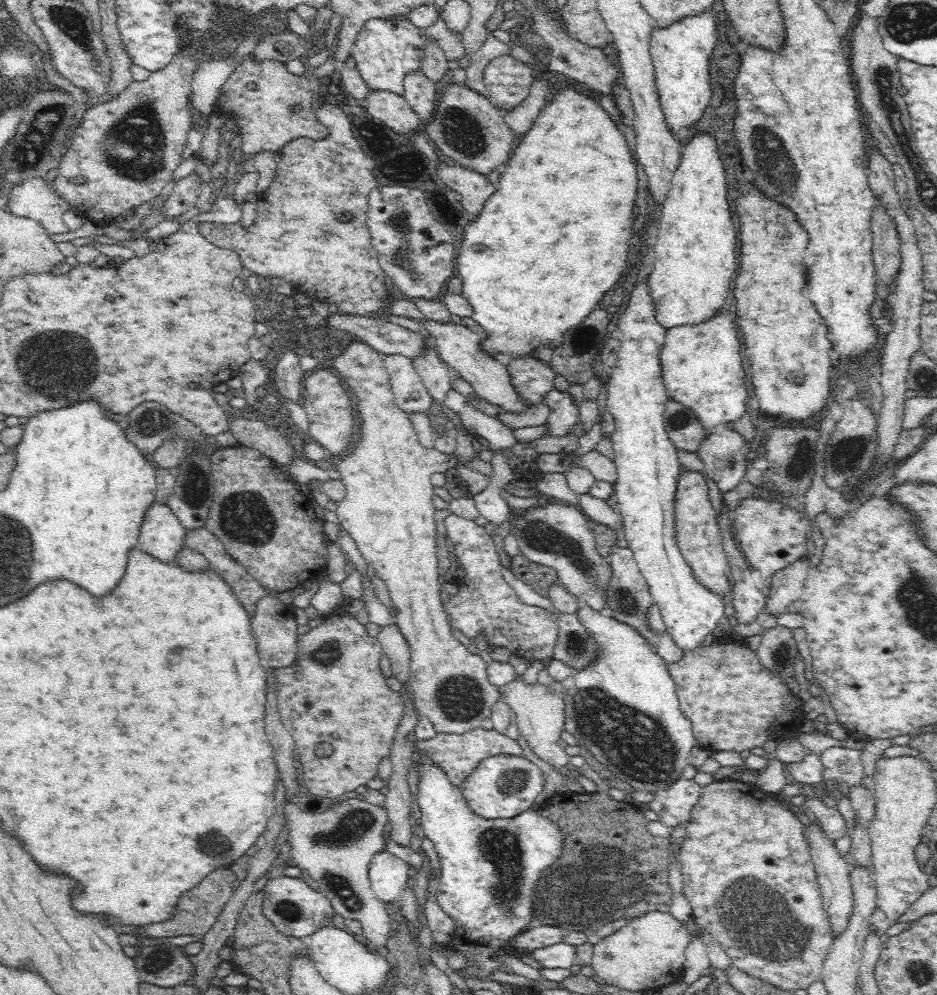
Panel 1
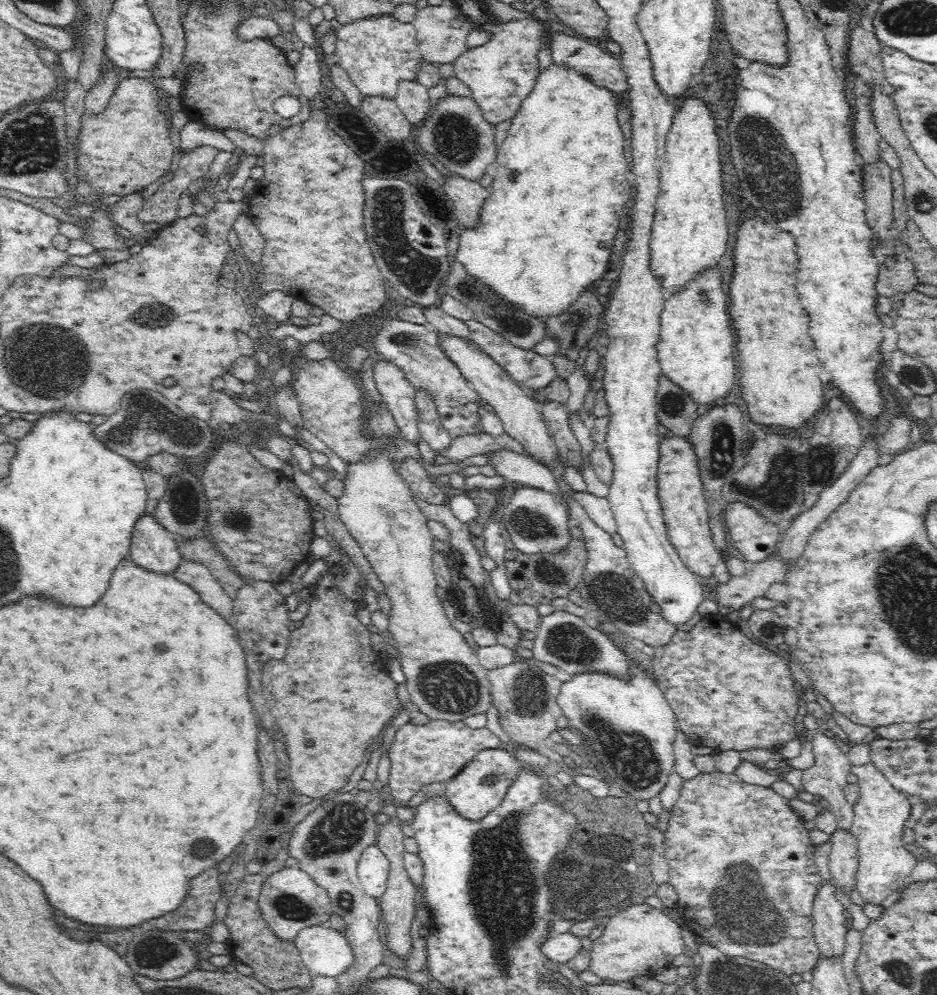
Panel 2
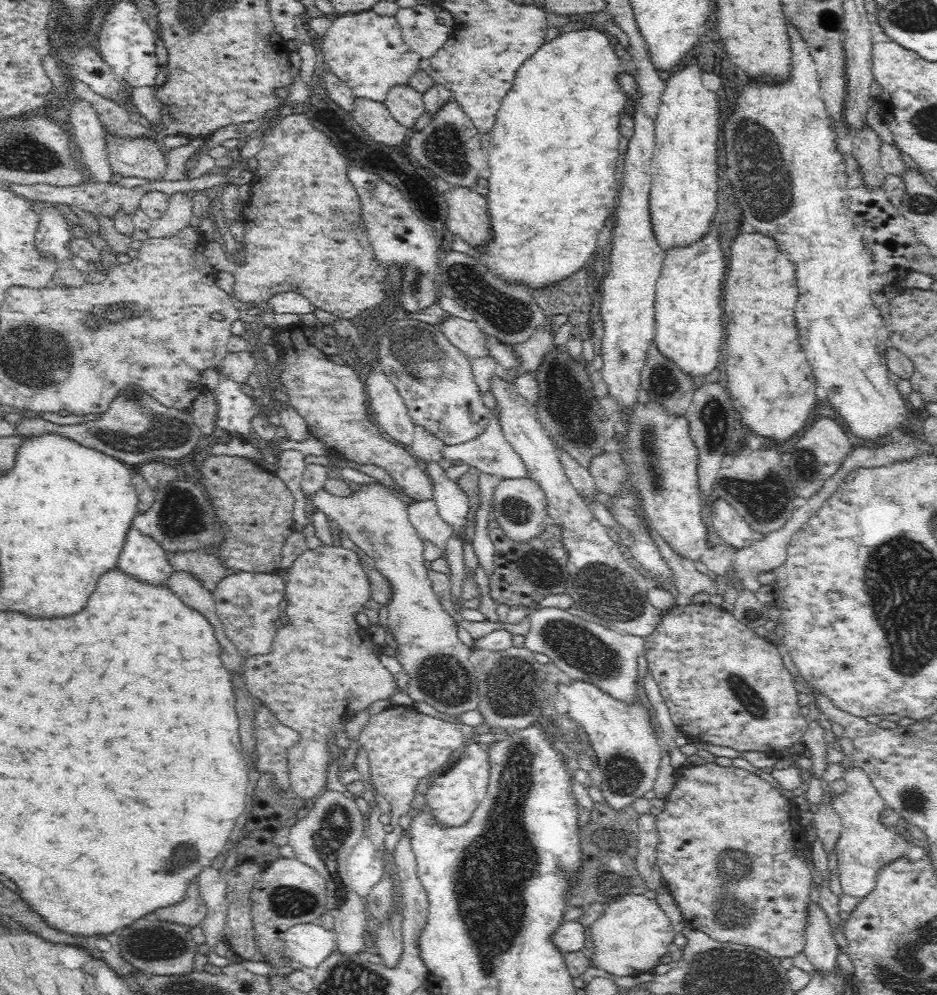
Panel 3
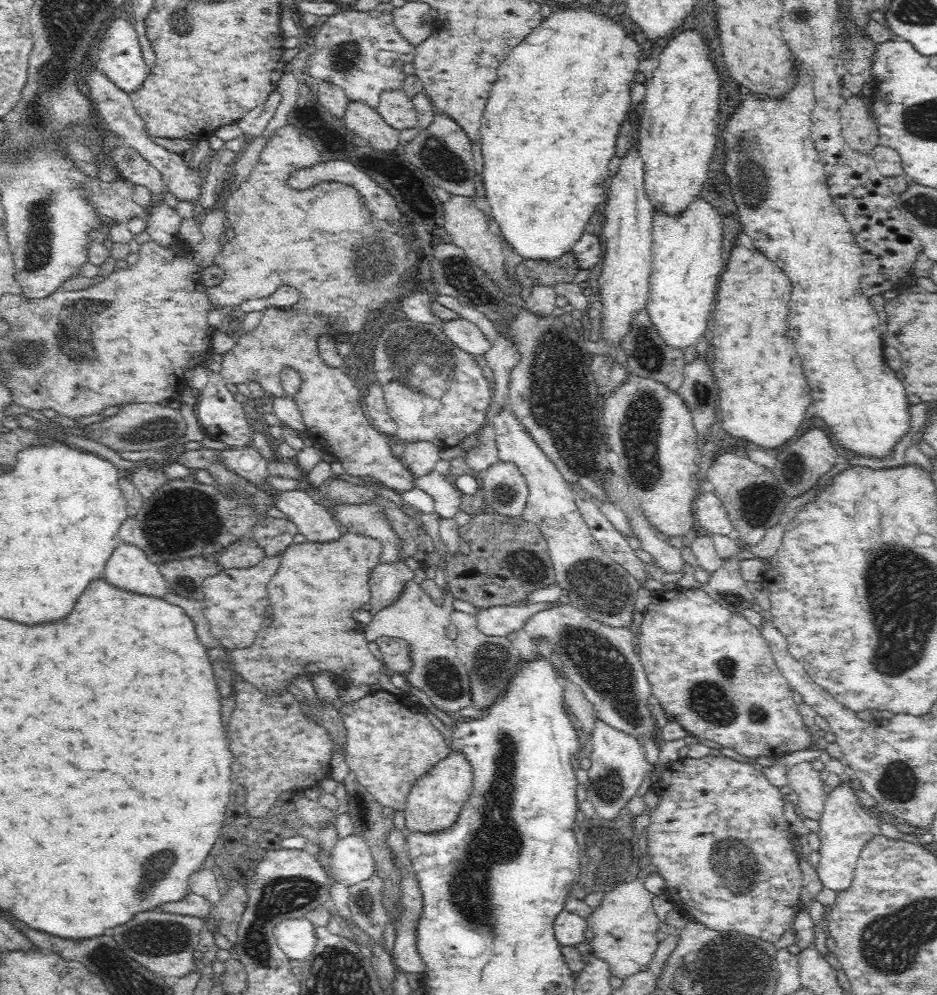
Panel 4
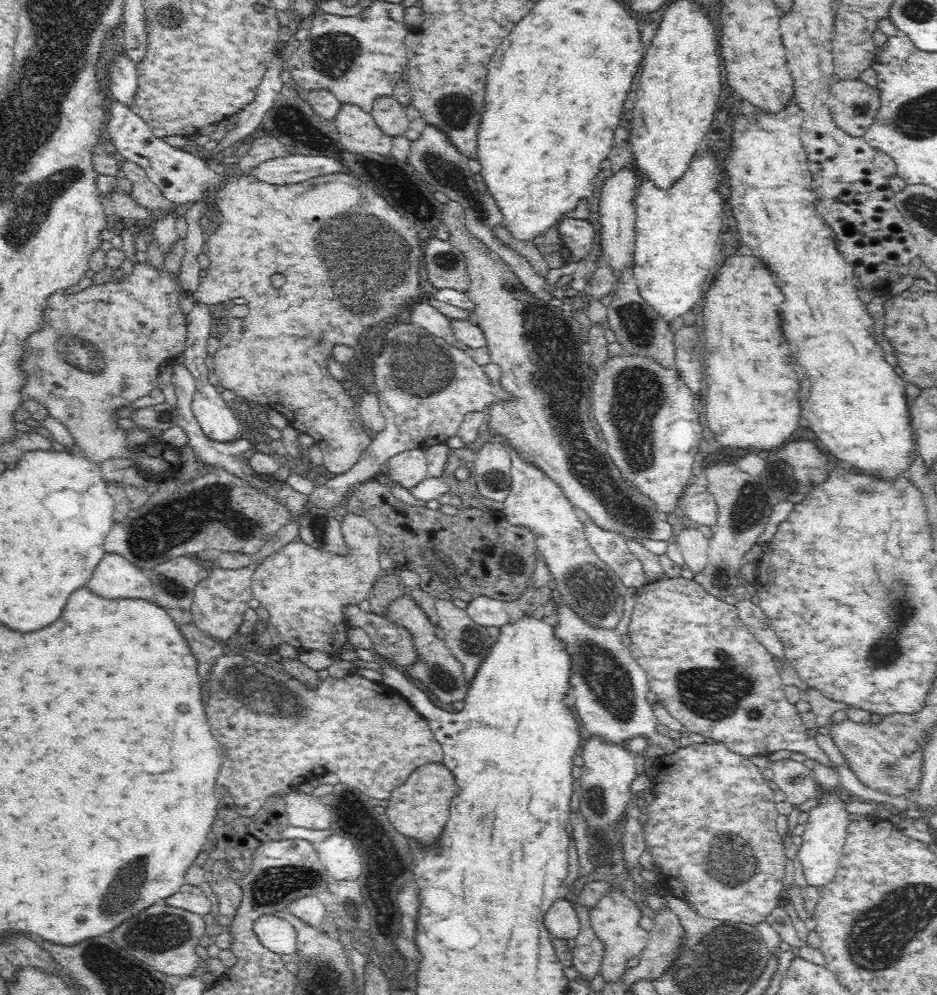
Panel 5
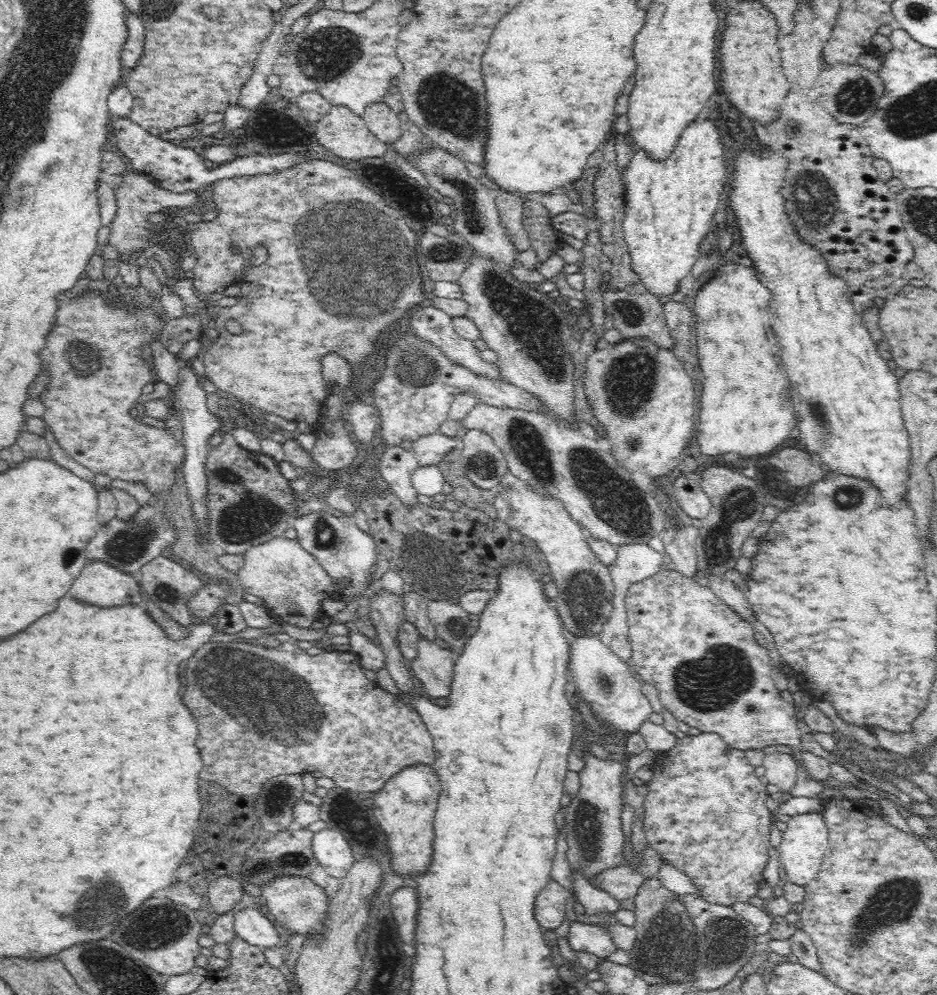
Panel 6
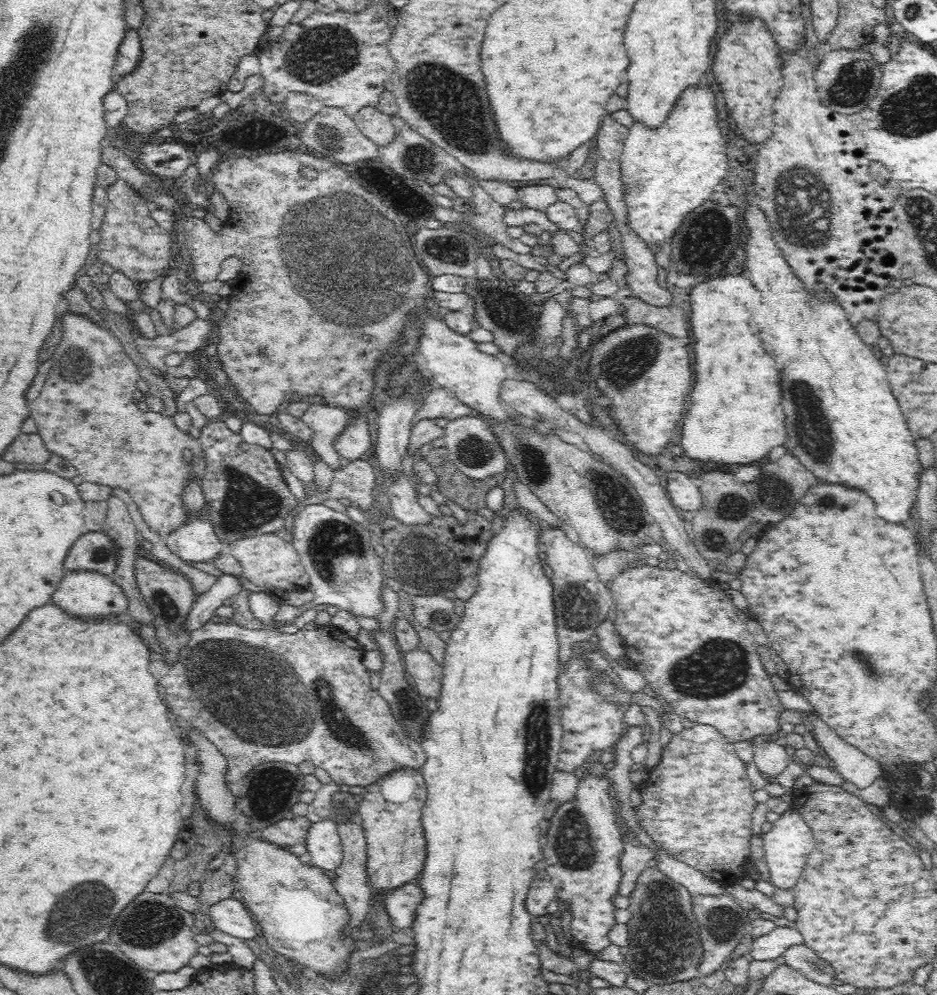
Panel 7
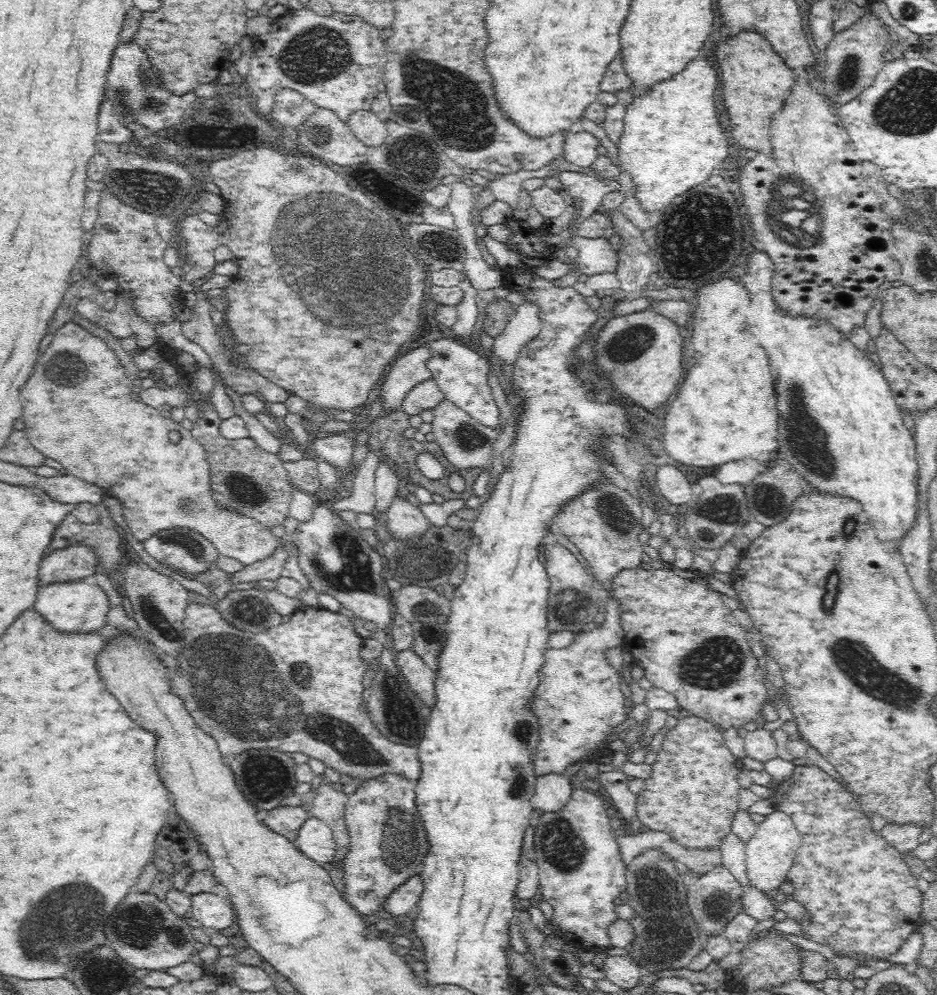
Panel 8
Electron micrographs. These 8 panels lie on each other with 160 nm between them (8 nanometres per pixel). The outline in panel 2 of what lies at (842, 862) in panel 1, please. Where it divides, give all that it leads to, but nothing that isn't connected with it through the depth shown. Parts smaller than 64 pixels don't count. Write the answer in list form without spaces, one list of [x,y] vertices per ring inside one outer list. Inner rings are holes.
[[[823,881],[816,893],[811,910],[813,939],[820,959],[841,958],[846,944],[845,908],[836,899],[836,884]]]

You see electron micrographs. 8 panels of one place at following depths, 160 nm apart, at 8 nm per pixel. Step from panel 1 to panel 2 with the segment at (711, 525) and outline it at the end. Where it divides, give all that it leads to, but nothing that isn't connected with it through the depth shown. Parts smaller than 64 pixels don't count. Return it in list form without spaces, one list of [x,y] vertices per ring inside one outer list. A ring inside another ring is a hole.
[[[674,433],[658,436],[655,481],[670,544],[694,574],[699,574],[704,580],[712,577],[720,552],[711,535],[697,454],[688,436]]]

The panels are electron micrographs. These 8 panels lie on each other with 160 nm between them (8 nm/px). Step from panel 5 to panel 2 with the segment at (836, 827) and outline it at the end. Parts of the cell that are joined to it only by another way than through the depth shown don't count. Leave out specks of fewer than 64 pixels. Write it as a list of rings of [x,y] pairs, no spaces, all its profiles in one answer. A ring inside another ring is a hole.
[[[872,763],[862,766],[852,764],[849,770],[858,778],[860,788],[859,798],[854,802],[854,806],[851,806],[852,818],[849,826],[857,846],[854,889],[858,890],[858,896],[862,900],[880,905],[890,894],[898,890],[900,885],[908,881],[916,866],[916,858],[902,841],[902,828],[910,817],[912,803],[903,794],[896,792]]]

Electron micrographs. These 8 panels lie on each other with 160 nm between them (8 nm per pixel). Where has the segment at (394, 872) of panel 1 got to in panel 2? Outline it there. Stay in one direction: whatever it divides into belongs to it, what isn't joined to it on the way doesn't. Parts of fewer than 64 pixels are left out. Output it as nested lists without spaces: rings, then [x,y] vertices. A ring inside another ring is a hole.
[[[375,845],[368,846],[360,855],[355,870],[363,891],[378,900],[385,891],[389,868],[385,854]]]

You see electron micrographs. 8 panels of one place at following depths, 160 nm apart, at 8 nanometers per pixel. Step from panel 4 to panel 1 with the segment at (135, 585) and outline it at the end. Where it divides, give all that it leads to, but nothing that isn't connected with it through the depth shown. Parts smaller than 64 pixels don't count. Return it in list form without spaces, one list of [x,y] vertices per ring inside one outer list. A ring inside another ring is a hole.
[[[154,502],[143,520],[136,547],[162,564],[173,564],[185,546],[188,532],[162,503]]]

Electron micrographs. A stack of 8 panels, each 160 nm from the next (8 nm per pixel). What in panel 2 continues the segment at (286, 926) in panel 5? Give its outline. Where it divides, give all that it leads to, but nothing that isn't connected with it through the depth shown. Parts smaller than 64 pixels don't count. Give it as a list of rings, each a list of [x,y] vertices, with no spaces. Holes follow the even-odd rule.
[[[330,925],[307,926],[292,939],[298,956],[312,976],[334,977],[353,963],[352,951],[343,932]]]

